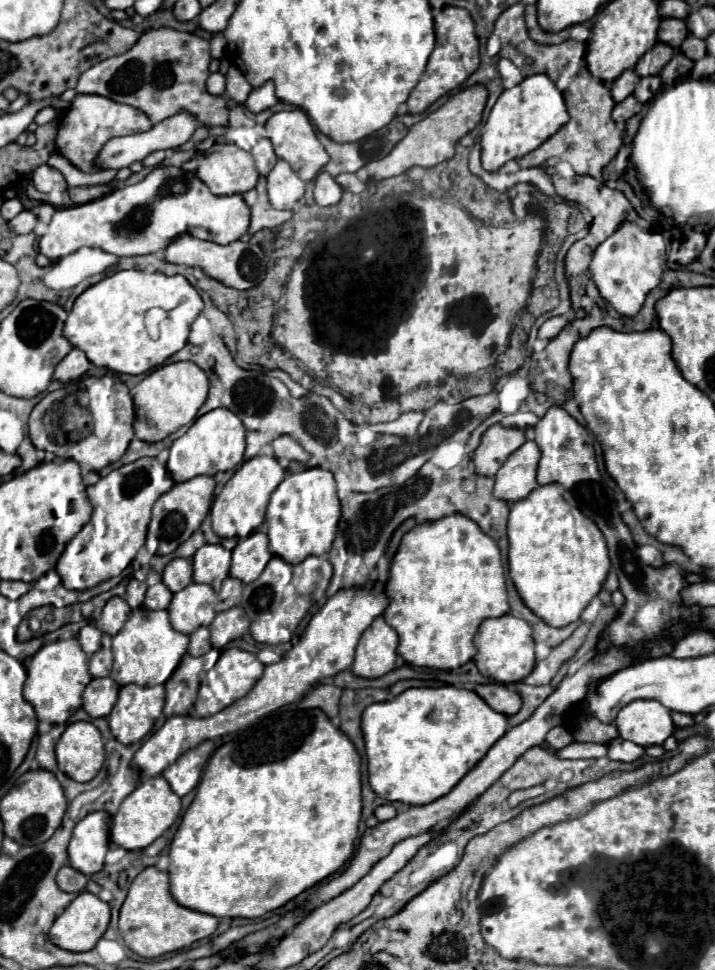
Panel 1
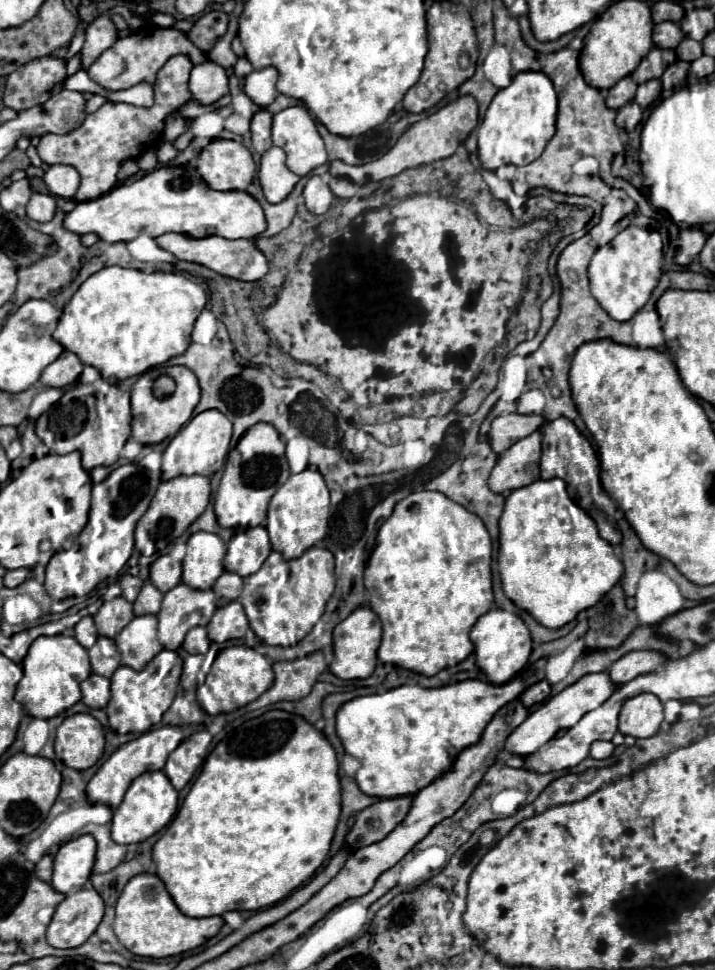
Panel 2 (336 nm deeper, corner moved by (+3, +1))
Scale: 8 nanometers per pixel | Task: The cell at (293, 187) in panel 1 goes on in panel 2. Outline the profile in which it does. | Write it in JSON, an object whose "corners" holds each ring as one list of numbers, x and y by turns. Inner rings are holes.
{"corners":[[271,147,269,151,265,151,257,178,269,203,281,203,299,181,299,177,287,169,285,153,281,151,281,147]]}

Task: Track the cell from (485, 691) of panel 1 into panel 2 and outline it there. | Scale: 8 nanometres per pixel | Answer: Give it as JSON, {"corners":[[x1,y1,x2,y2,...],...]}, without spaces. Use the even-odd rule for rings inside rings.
{"corners":[[539,681,531,687,527,687,521,695,519,695,519,701,525,705,525,707,533,707,541,701,545,701,549,697,549,683,547,681]]}

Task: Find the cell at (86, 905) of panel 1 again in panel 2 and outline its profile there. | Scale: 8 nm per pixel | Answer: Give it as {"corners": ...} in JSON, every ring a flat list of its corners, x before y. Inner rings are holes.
{"corners":[[77,889,69,893,57,907,49,927,47,943,67,949,81,947,103,919,103,899,95,889]]}

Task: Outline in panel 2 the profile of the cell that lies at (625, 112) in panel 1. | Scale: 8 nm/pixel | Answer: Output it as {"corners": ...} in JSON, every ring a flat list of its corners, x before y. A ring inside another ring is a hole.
{"corners":[[629,101,625,107,617,109,615,125,625,131,633,131,635,125,641,121,641,117,643,117,643,109,635,101]]}

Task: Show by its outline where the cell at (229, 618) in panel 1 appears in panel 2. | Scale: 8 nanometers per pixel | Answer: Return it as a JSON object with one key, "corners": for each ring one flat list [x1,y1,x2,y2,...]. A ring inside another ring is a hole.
{"corners":[[231,601,229,605,219,607,207,625,209,639,215,643,225,643,229,639,241,639,245,637,247,629,249,629,249,623,247,623,245,611,239,601]]}

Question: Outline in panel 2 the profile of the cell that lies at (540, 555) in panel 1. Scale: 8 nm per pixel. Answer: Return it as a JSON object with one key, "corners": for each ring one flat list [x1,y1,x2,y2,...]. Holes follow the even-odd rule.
{"corners":[[539,479,515,489,505,501,499,529,497,561,503,591,543,627,567,625,579,611,593,607,625,573,615,549,601,539,593,519,569,499,563,479]]}

